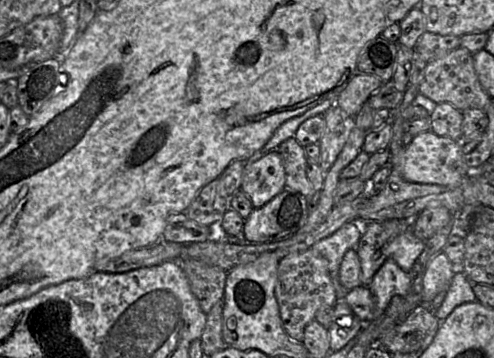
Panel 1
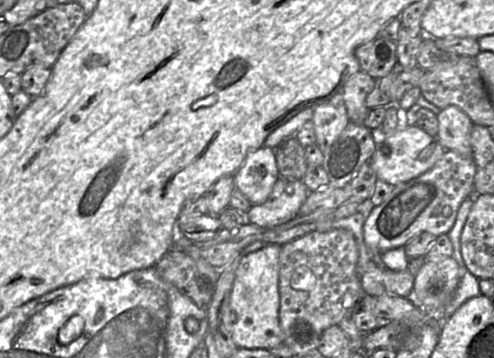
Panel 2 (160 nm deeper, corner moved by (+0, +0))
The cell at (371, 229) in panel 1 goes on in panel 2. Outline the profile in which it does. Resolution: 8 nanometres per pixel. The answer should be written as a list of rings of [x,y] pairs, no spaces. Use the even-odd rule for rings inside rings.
[[[446,151],[435,165],[420,176],[395,185],[387,198],[375,207],[369,207],[364,223],[367,247],[381,253],[404,247],[422,232],[438,237],[453,227],[462,202],[474,194],[476,165],[472,156]]]

